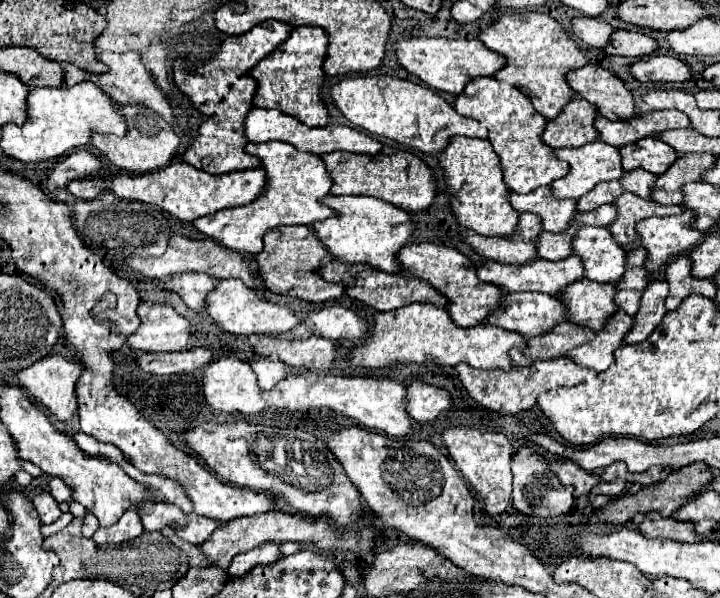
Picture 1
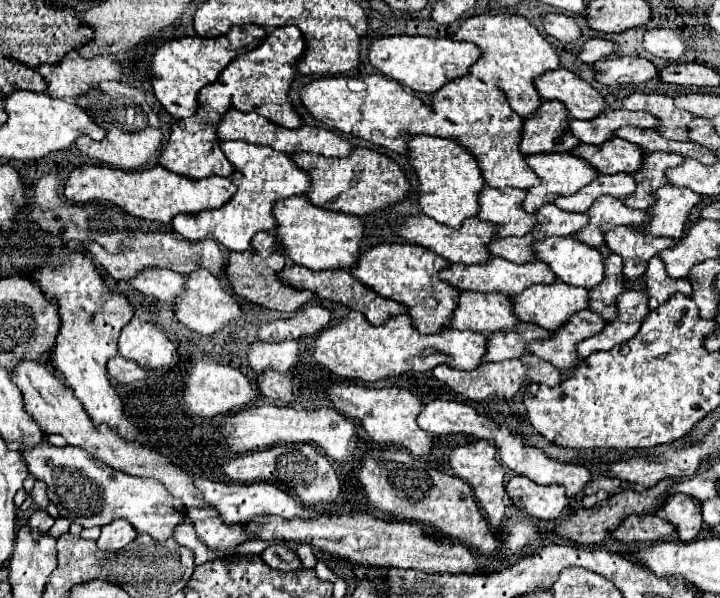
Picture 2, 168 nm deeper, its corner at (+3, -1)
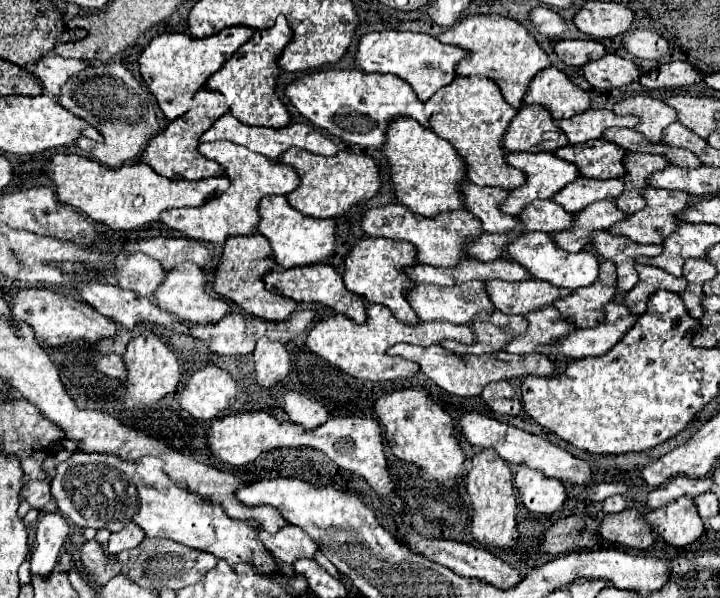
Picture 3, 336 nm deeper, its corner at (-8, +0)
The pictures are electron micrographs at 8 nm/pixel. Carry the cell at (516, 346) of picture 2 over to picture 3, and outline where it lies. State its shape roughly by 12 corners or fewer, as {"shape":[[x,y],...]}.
{"shape":[[499,310],[473,324],[471,346],[443,340],[455,354],[495,354],[527,330],[523,316]]}

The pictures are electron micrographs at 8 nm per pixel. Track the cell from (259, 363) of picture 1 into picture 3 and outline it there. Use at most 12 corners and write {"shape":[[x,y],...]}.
{"shape":[[299,392],[283,396],[291,420],[305,428],[327,422],[329,412]]}

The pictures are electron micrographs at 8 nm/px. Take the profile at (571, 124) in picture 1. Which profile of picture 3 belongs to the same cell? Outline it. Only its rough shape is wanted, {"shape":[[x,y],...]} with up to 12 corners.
{"shape":[[539,104],[519,108],[509,152],[555,152],[569,140]]}

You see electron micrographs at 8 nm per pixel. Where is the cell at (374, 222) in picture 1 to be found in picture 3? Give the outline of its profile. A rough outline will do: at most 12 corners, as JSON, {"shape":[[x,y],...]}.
{"shape":[[287,196],[259,202],[259,232],[279,266],[335,254],[337,222],[295,210]]}

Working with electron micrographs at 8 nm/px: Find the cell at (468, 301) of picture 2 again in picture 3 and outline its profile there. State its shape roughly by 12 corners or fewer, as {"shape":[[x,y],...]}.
{"shape":[[485,282],[417,284],[407,300],[423,322],[471,326],[495,312]]}

